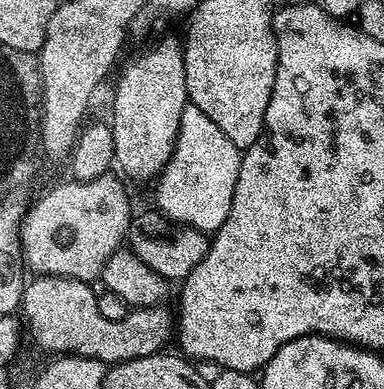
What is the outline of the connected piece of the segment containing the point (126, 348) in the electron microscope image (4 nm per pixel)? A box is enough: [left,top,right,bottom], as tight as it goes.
[20,274,175,366]

